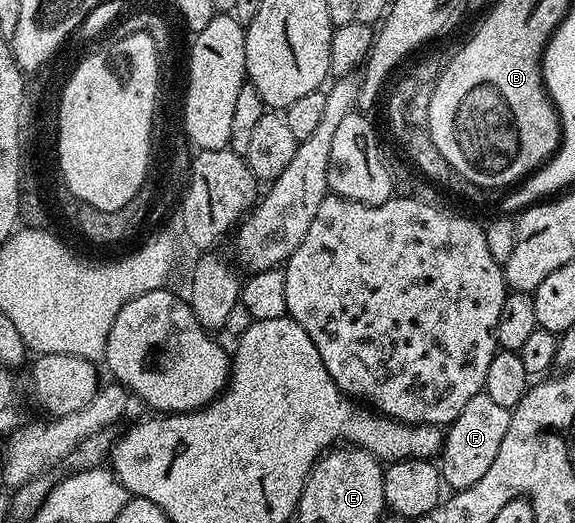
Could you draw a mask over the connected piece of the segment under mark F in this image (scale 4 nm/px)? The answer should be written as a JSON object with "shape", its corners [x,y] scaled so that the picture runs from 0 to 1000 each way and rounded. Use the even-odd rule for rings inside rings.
{"shape":[[[840,751],[819,759],[819,767],[805,774],[798,797],[779,811],[763,864],[763,899],[776,933],[788,939],[812,935],[854,897],[854,881],[861,881],[861,866],[868,866],[868,851],[882,828],[887,792],[887,780],[866,774]]]}

